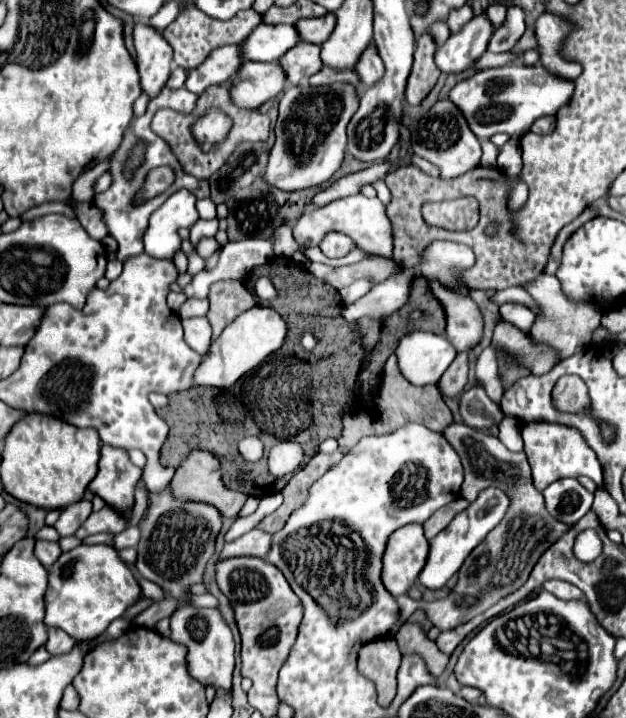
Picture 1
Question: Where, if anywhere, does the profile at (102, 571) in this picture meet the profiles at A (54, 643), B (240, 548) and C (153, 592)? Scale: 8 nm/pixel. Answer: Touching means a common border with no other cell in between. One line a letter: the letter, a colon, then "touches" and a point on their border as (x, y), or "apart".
A: touches (62, 630)
B: apart
C: touches (138, 584)

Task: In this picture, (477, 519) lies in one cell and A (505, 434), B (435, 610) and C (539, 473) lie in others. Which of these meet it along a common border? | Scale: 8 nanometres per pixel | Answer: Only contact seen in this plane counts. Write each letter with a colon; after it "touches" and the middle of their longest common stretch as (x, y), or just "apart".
A: apart
B: touches (503, 516)
C: apart

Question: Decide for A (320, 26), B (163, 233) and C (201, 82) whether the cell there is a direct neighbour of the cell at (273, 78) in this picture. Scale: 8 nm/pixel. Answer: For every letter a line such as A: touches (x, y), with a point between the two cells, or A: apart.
A: apart
B: apart
C: touches (235, 71)

